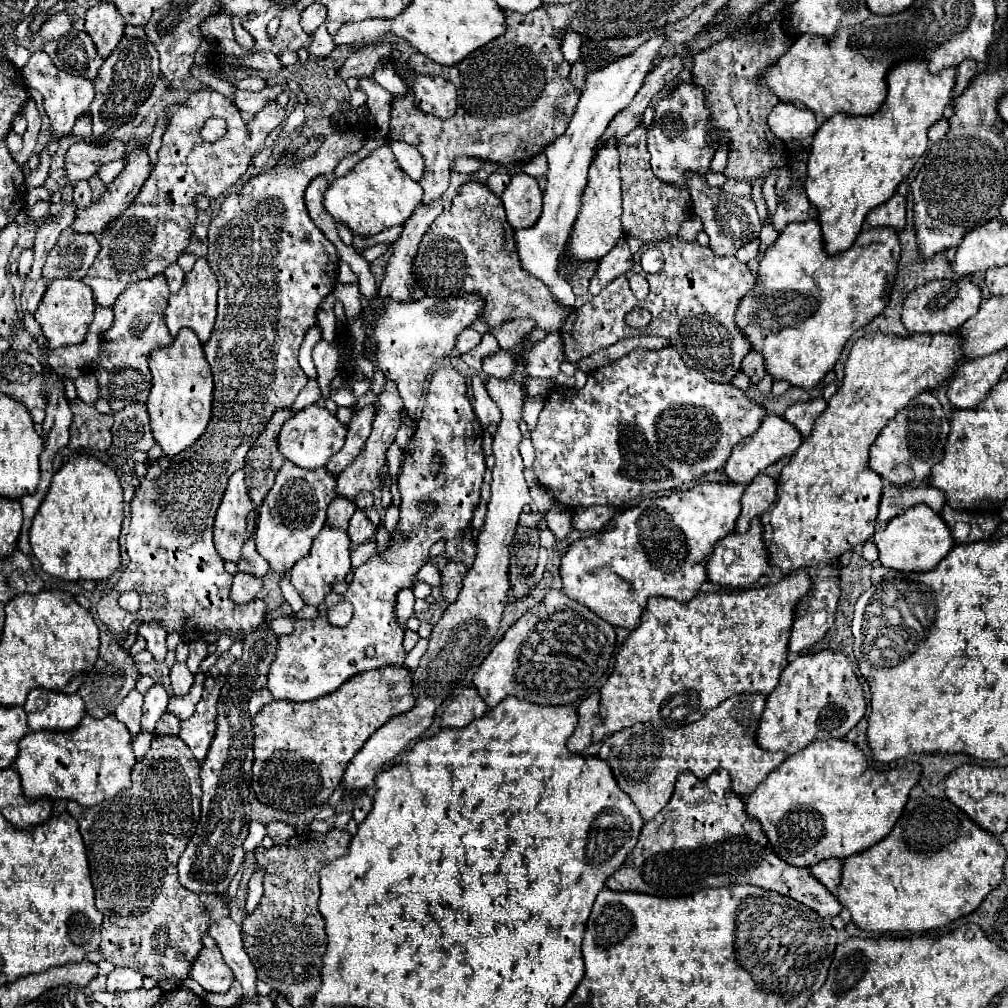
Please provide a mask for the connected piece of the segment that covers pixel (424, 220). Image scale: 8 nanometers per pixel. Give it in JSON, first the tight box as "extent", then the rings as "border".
{"extent":[380,162,522,300],"border":[[[482,162],[482,168],[478,170],[478,172],[472,172],[472,174],[460,174],[460,172],[452,172],[452,180],[450,180],[450,186],[448,186],[448,190],[438,198],[438,200],[434,200],[434,202],[430,202],[430,204],[418,204],[416,206],[416,210],[412,212],[412,216],[402,224],[402,234],[398,236],[398,240],[392,244],[392,256],[390,256],[390,260],[388,260],[388,266],[386,266],[386,276],[384,276],[384,280],[382,280],[382,284],[380,284],[380,296],[382,298],[386,298],[386,296],[392,296],[392,298],[396,298],[396,300],[416,300],[416,298],[422,298],[424,296],[424,292],[422,292],[422,288],[416,284],[416,280],[414,280],[414,276],[412,276],[412,258],[414,258],[414,252],[418,250],[418,244],[420,244],[420,238],[422,238],[422,234],[426,232],[426,228],[436,220],[436,216],[442,212],[442,210],[446,210],[446,208],[450,208],[450,204],[452,204],[452,198],[458,194],[458,188],[462,188],[466,182],[488,182],[488,178],[490,178],[490,174],[494,174],[496,170],[508,170],[512,176],[514,174],[518,174],[520,170],[522,170],[522,164],[520,162],[514,162],[514,164],[496,164],[496,162]]]}

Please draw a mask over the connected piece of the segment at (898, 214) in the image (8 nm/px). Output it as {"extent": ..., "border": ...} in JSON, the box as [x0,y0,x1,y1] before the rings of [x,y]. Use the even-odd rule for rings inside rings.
{"extent":[866,194,906,230],"border":[[[894,194],[888,202],[870,210],[866,220],[870,226],[890,226],[894,230],[902,230],[902,224],[906,224],[906,198]]]}

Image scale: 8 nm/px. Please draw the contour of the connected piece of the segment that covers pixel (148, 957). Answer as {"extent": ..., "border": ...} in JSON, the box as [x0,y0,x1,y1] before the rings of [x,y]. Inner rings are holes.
{"extent":[68,736,230,984],"border":[[[156,736],[152,740],[152,746],[150,750],[146,752],[146,756],[142,760],[136,762],[136,766],[132,768],[132,786],[122,790],[120,794],[116,794],[114,798],[110,800],[104,800],[92,808],[86,808],[86,806],[80,806],[76,804],[76,800],[70,800],[68,802],[68,812],[78,820],[80,824],[80,834],[84,838],[84,844],[86,844],[86,852],[88,852],[88,862],[90,862],[90,874],[92,874],[92,884],[94,884],[94,890],[96,890],[96,908],[104,914],[104,924],[102,924],[102,942],[100,942],[100,952],[102,952],[102,958],[108,960],[110,964],[114,966],[128,966],[128,968],[134,968],[138,970],[142,976],[146,978],[152,978],[156,984],[160,982],[166,982],[166,980],[186,980],[190,970],[192,970],[192,964],[194,960],[198,958],[198,952],[202,950],[202,936],[208,932],[210,928],[210,920],[222,920],[222,918],[228,918],[230,916],[230,908],[228,908],[228,900],[218,896],[218,894],[208,894],[208,892],[202,892],[202,894],[196,894],[196,892],[190,892],[188,888],[184,888],[180,882],[178,882],[178,870],[176,870],[176,864],[178,864],[178,858],[182,856],[186,844],[190,842],[190,838],[194,836],[196,832],[196,826],[198,826],[198,814],[200,814],[200,798],[202,798],[202,788],[200,788],[200,762],[194,760],[194,756],[190,756],[190,748],[186,748],[186,742],[180,740],[178,736]],[[208,906],[210,908],[210,914],[204,914],[202,908]]]}

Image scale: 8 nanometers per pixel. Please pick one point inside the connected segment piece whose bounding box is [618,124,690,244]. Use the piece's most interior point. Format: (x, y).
(653, 209)

